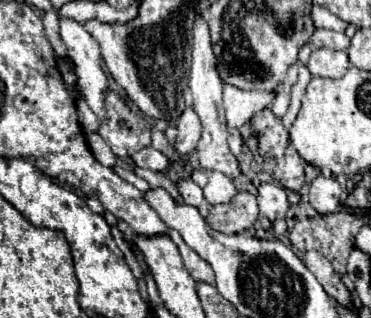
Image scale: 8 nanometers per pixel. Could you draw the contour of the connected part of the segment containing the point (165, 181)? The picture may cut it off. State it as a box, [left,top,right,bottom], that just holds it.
[130,160,182,202]

